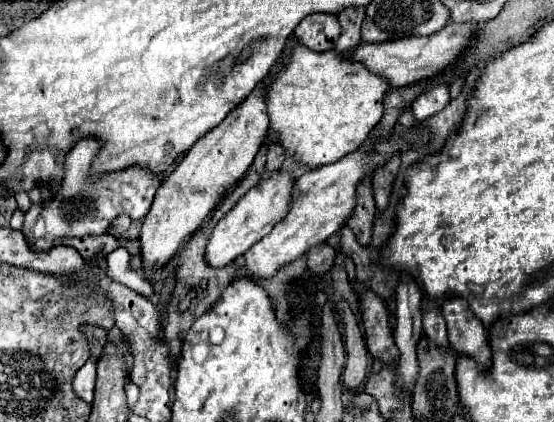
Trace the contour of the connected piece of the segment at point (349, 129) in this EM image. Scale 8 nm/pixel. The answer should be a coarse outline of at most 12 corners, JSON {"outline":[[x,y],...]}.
{"outline":[[289,41],[269,137],[311,169],[365,143],[389,81]]}

